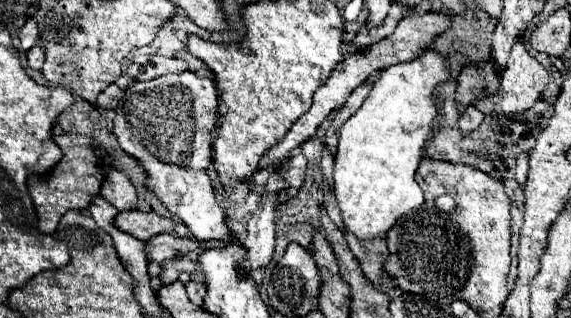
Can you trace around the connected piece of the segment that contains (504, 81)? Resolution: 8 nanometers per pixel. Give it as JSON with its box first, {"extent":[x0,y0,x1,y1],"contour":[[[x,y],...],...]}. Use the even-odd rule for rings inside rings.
{"extent":[474,38,550,114],"contour":[[[516,38],[514,46],[512,46],[512,52],[510,52],[510,58],[506,62],[506,68],[500,76],[500,88],[494,96],[486,96],[486,98],[476,98],[478,102],[474,102],[474,106],[482,112],[482,114],[520,114],[524,110],[528,110],[538,98],[540,98],[540,92],[542,88],[548,84],[550,76],[546,72],[546,68],[534,60],[526,46],[524,46],[524,40],[522,38]]]}

